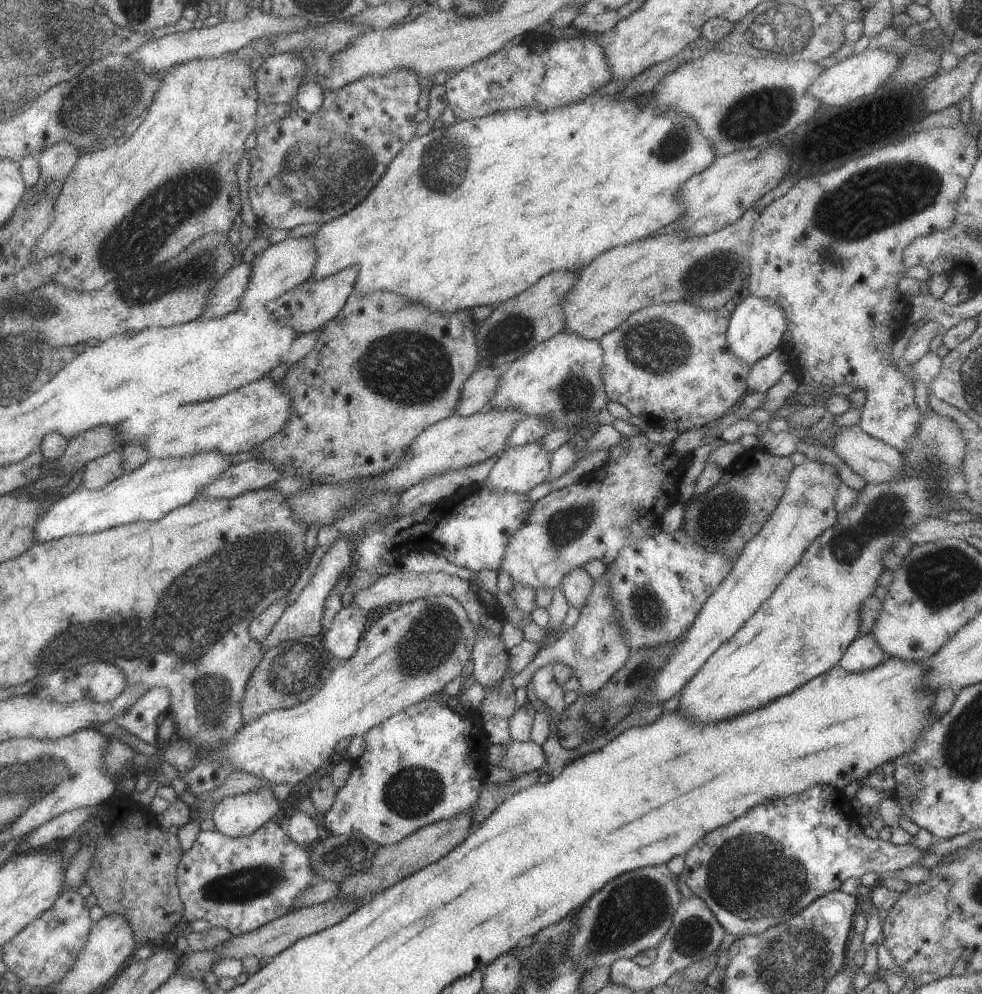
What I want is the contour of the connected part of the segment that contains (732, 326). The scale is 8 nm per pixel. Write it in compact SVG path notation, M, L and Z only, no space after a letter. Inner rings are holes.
M745 293L736 301L736 307L729 315L728 327L725 331L729 350L748 366L780 348L781 336L786 328L786 318L776 302Z

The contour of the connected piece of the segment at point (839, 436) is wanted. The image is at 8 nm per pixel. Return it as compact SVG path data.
M859 425L841 427L834 434L830 447L851 468L852 472L859 474L866 483L882 483L900 479L900 472L905 466L903 457L896 448L865 434Z

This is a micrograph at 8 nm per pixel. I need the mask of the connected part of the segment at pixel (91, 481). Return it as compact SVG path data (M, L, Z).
M120 448L90 460L85 464L79 488L87 490L103 488L108 482L115 480L124 473L123 463Z

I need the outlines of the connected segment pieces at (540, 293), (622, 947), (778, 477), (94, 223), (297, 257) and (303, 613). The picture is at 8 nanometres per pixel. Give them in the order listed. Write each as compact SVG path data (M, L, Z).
M553 271L542 276L523 292L495 305L490 315L479 323L476 343L479 351L478 368L492 366L502 371L514 360L533 350L539 342L564 330L561 303L575 284L577 272Z
M665 864L633 870L613 878L571 914L572 925L570 932L566 934L566 945L562 948L564 956L584 973L595 967L608 968L617 959L632 960L636 954L644 950L655 950L669 930L673 915L683 898L679 893L677 881L678 877L671 873Z
M759 445L750 448L724 468L719 482L699 494L688 511L683 512L679 528L709 554L725 553L727 561L735 560L745 543L759 532L769 513L777 506L793 467L789 457L776 457Z
M233 52L213 58L188 60L183 64L169 68L159 80L158 90L146 108L144 120L127 137L125 142L120 145L113 144L102 149L95 149L88 153L83 151L76 160L74 167L69 171L64 180L62 190L58 192L51 224L43 231L39 240L34 244L30 261L43 261L47 257L59 253L60 267L53 275L53 282L59 283L62 287L72 289L73 291L91 291L101 288L107 282L128 279L148 271L150 268L165 262L169 257L180 253L190 242L202 237L204 234L221 231L227 233L231 226L233 226L235 216L239 214L241 208L235 168L239 164L239 159L245 156L247 151L243 142L258 127L258 123L255 122L255 116L257 116L255 108L257 108L258 99L256 73L251 72L250 63L251 60L240 59Z
M287 237L269 245L252 260L251 274L237 309L246 309L253 305L271 306L273 301L285 291L312 278L312 268L316 259L316 250L311 237Z
M345 538L336 540L315 567L313 577L298 594L295 602L284 609L280 619L273 625L267 637L257 642L262 647L268 649L286 640L297 640L302 636L317 636L321 634L323 628L320 620L323 614L323 603L326 596L331 594L337 580L349 568L351 562L350 556L351 549L349 541Z

